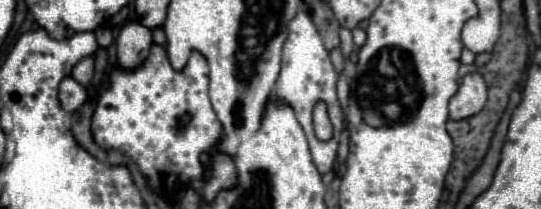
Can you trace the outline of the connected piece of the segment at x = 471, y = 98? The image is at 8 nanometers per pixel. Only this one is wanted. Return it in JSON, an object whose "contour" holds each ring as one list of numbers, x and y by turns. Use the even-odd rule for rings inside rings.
{"contour":[[478,71,468,73,462,79,456,95,450,99,450,119,466,119,480,113,486,105,486,93,488,89,482,75]]}

